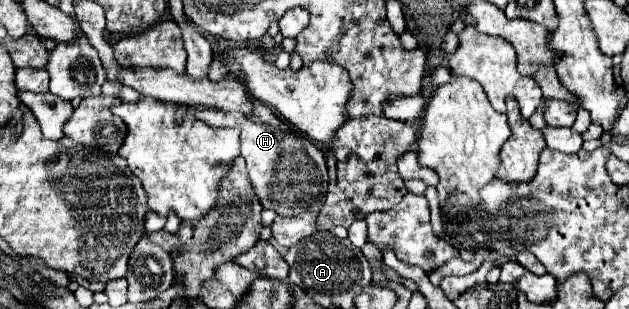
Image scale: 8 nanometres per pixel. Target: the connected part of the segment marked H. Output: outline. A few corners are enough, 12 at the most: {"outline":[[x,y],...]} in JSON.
{"outline":[[259,100],[253,112],[197,110],[241,128],[241,156],[263,208],[319,212],[323,152]]}

